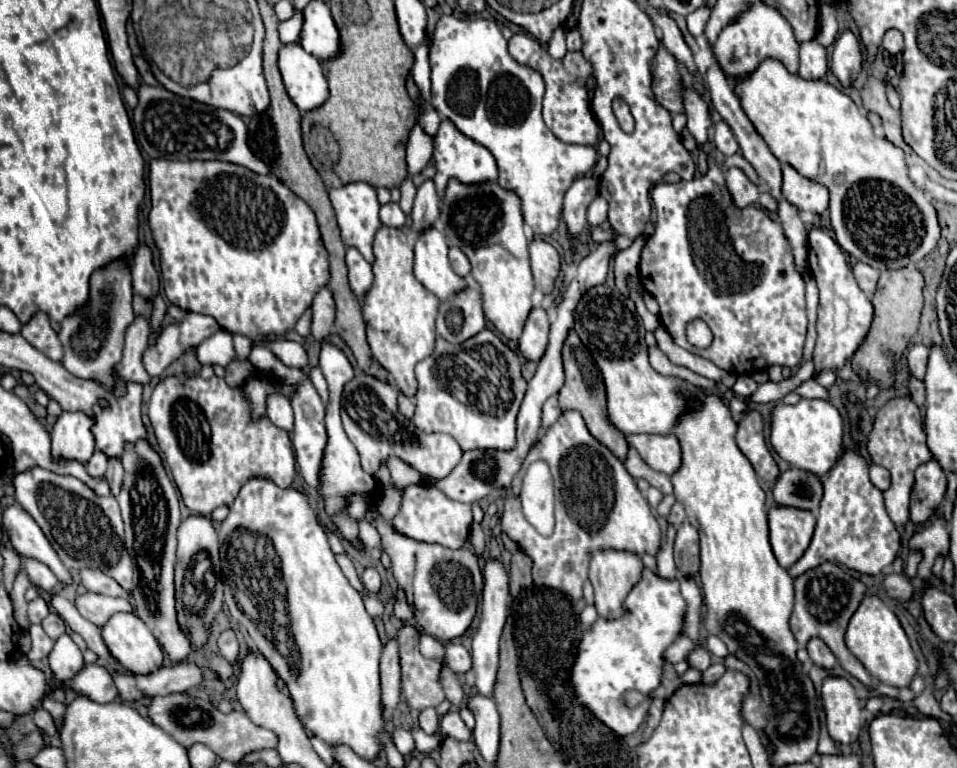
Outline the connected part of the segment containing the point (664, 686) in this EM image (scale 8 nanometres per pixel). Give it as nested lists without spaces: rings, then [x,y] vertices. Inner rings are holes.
[[[665,661],[663,663],[663,677],[661,677],[661,683],[659,683],[659,687],[649,695],[649,699],[667,699],[667,697],[671,697],[673,695],[673,691],[677,689],[681,685],[681,681],[679,681],[679,677],[675,675],[675,671],[673,671],[673,665],[669,663],[669,661]]]

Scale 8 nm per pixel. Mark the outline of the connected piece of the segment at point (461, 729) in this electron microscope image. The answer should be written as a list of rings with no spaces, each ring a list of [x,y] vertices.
[[[453,709],[447,715],[441,717],[441,733],[459,741],[469,741],[471,739],[471,731],[467,729],[467,725],[463,723],[463,719],[459,717],[459,711]]]

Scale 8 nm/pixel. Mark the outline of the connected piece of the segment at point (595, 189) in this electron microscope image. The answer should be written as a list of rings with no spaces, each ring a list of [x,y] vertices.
[[[577,177],[565,193],[563,219],[571,237],[577,237],[587,227],[587,207],[599,193],[599,181],[593,177]]]

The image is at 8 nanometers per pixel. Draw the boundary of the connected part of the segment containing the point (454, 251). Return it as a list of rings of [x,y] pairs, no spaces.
[[[451,247],[449,249],[449,261],[451,261],[451,267],[453,267],[453,271],[457,275],[461,275],[461,277],[467,277],[469,275],[471,263],[469,263],[467,255],[459,247]]]

